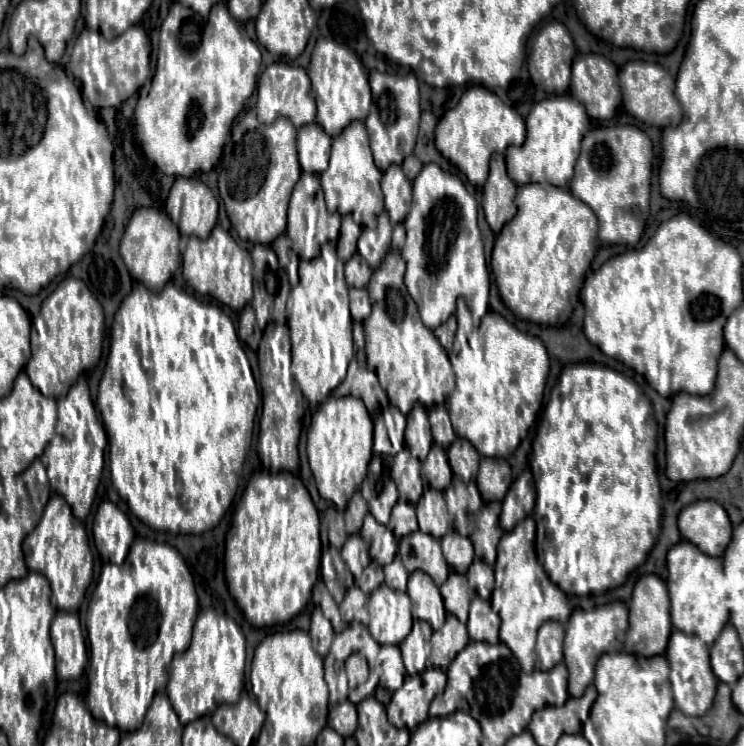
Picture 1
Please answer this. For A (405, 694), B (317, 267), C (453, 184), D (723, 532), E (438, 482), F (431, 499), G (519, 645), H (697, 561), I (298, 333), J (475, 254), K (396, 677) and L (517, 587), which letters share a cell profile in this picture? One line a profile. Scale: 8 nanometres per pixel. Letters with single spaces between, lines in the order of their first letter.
A
B I
C J
D
E
F
G L
H
K

